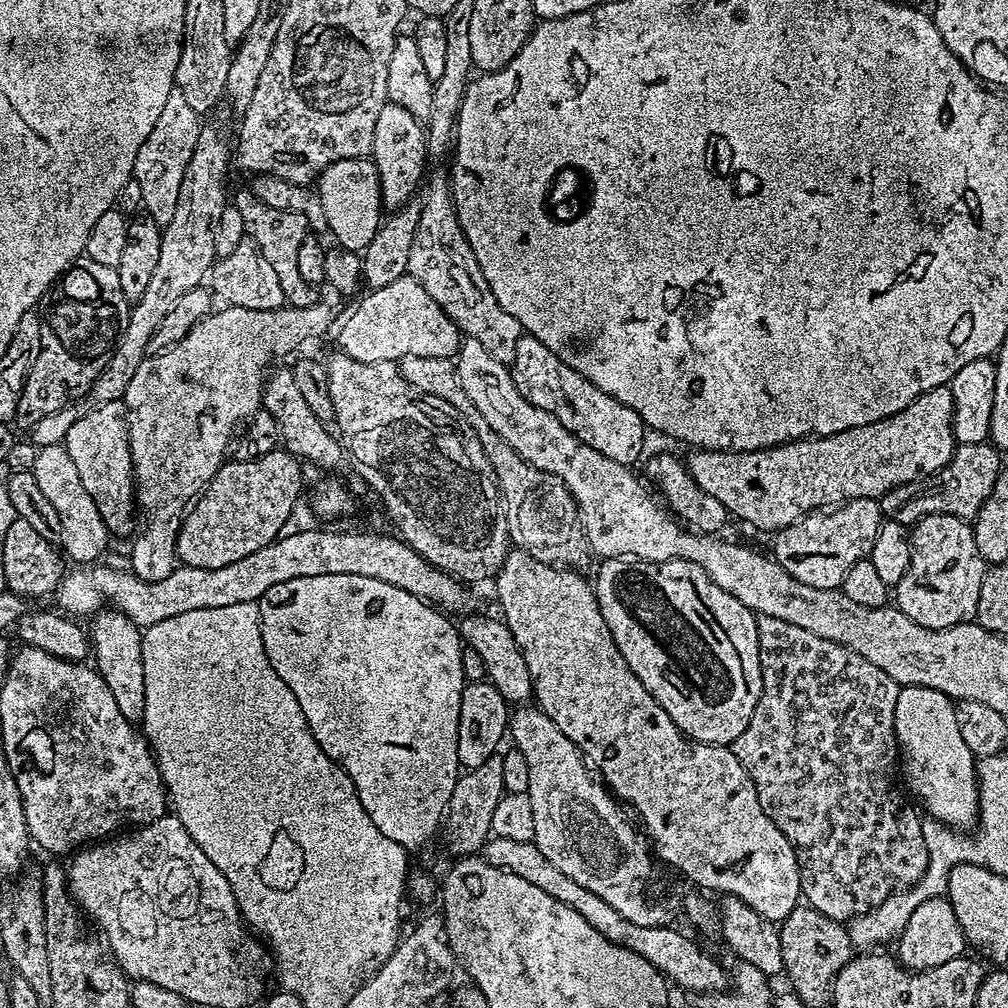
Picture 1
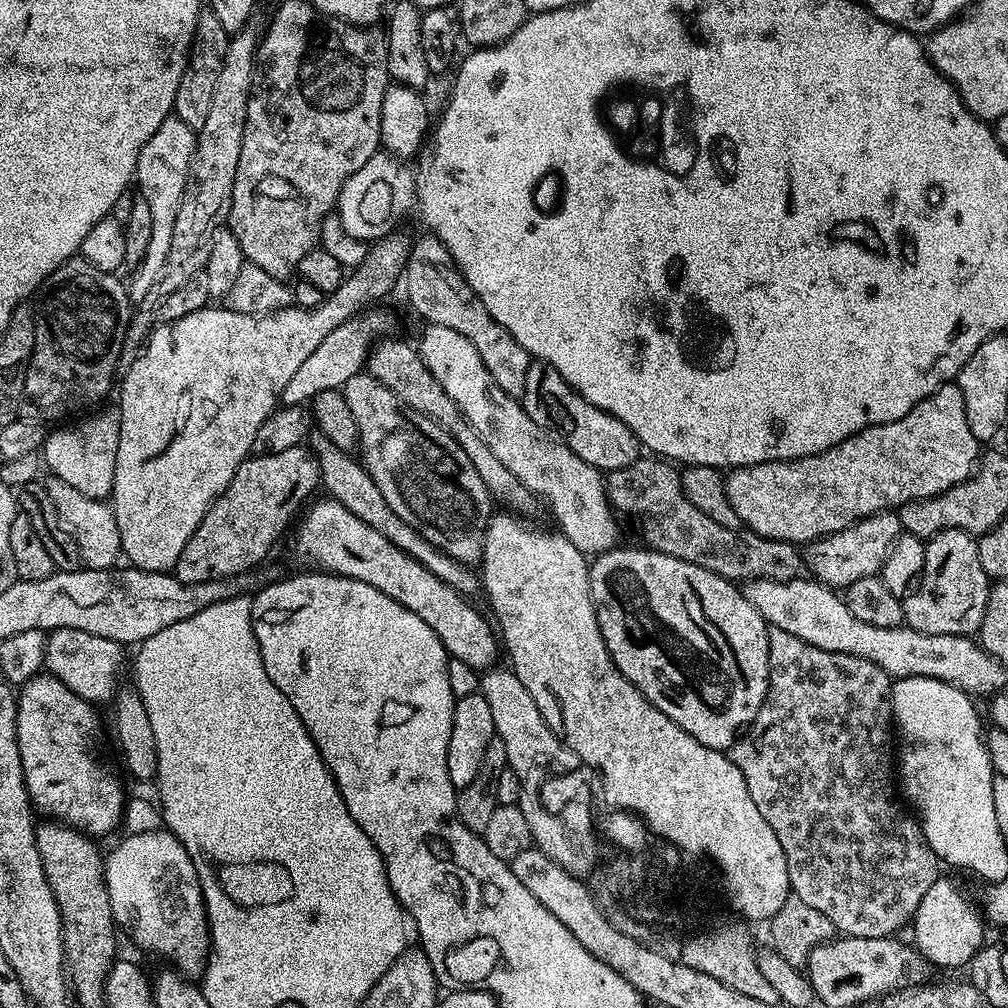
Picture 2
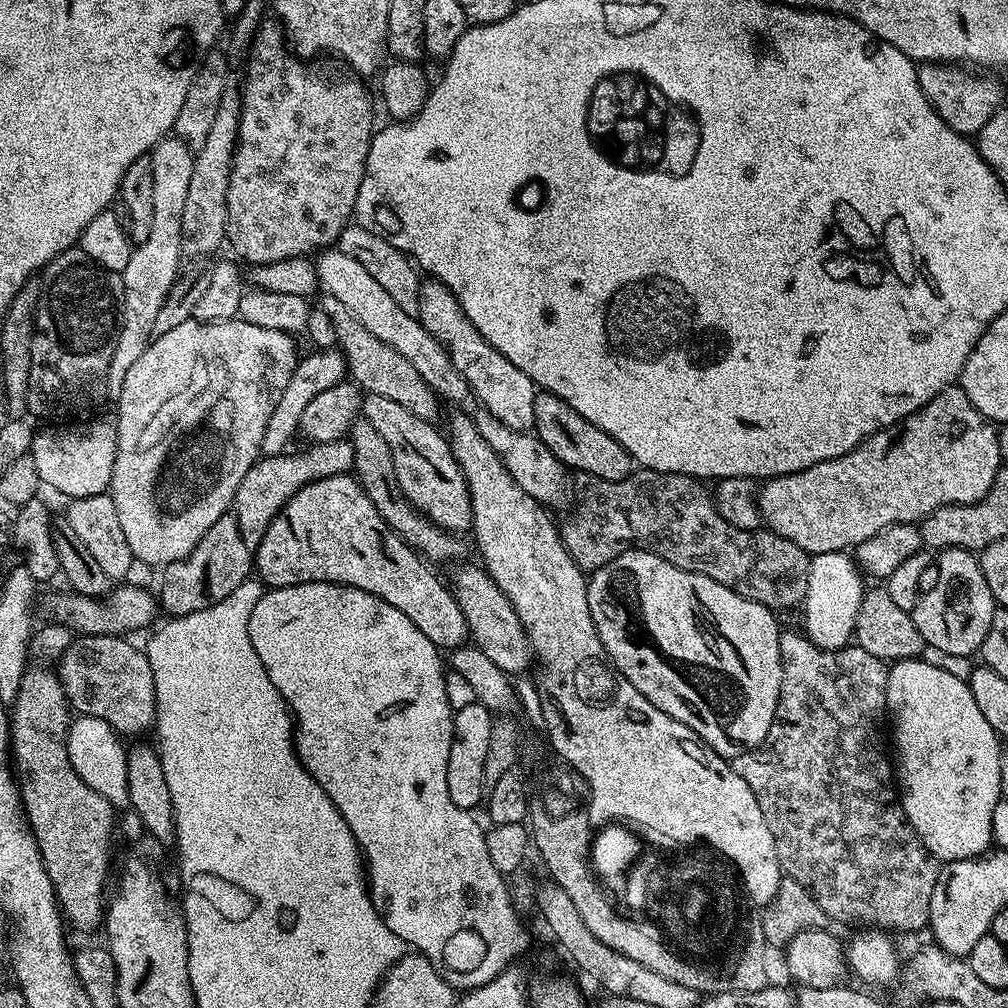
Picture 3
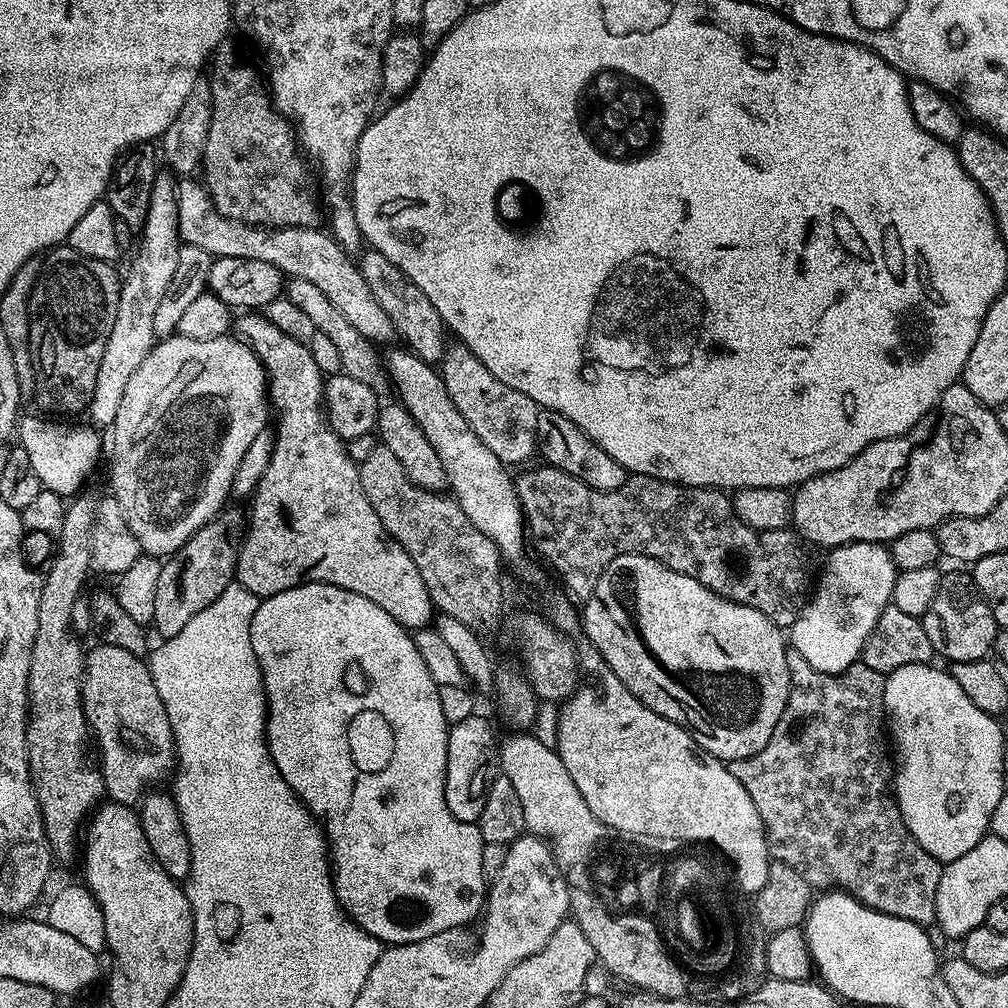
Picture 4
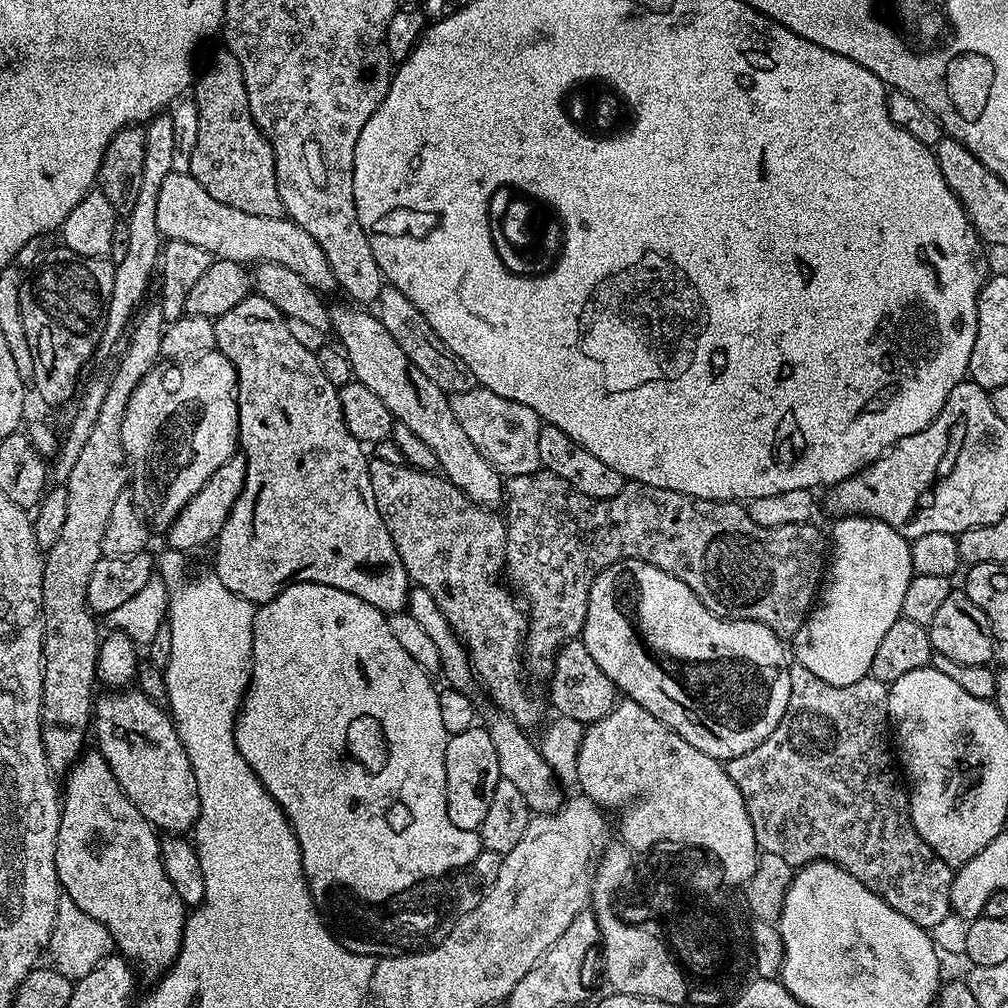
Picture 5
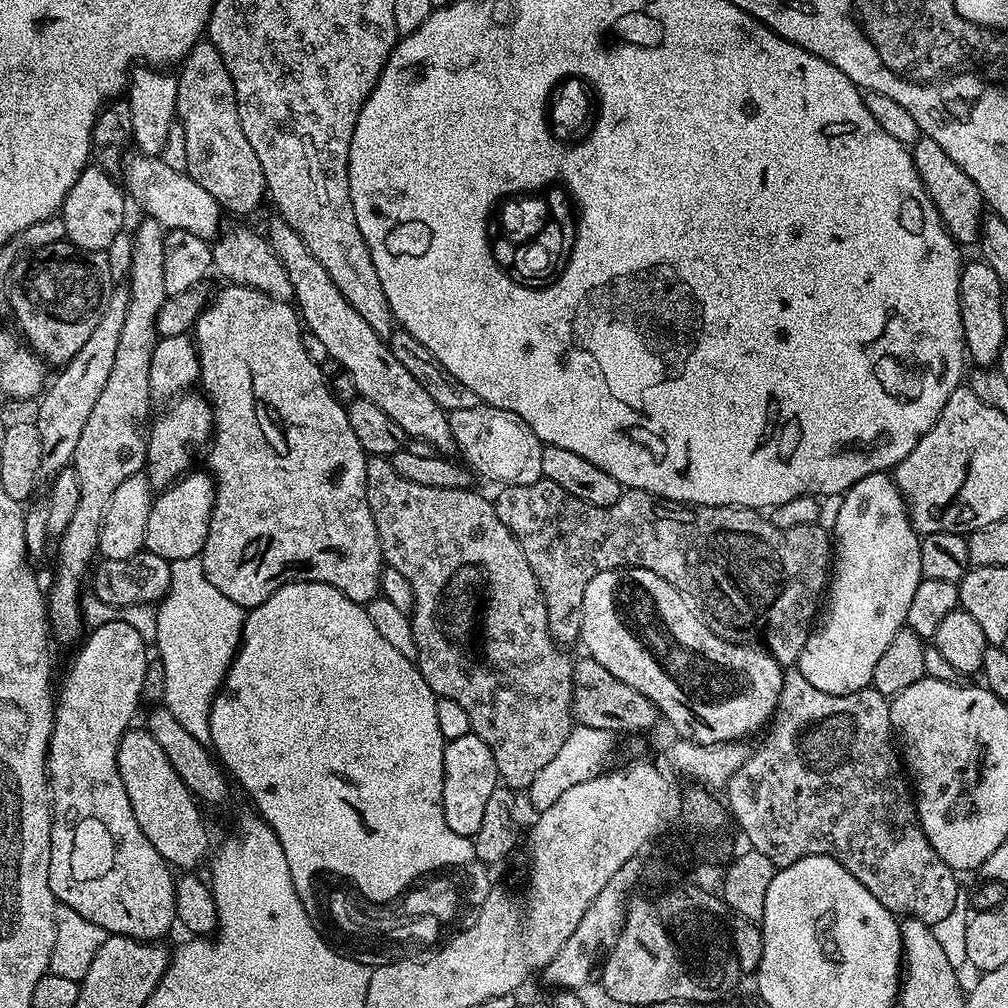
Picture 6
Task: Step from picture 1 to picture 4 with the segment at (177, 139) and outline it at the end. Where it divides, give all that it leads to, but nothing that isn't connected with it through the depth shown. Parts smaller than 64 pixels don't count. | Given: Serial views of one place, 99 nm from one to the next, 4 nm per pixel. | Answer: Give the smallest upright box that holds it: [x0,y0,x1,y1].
[86,175,182,430]

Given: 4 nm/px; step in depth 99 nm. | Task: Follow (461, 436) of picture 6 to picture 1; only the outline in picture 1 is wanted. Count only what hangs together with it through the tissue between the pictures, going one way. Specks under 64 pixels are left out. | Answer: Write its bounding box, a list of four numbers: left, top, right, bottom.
[407,170,525,366]

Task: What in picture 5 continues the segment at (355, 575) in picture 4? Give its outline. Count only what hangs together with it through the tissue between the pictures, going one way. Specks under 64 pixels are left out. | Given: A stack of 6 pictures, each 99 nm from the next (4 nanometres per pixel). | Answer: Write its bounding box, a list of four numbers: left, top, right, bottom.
[214,294,410,614]

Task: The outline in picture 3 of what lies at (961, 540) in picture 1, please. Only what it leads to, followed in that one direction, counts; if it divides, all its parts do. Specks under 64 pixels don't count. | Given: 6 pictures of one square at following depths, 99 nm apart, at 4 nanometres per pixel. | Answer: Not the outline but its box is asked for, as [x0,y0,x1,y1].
[910,548,998,656]

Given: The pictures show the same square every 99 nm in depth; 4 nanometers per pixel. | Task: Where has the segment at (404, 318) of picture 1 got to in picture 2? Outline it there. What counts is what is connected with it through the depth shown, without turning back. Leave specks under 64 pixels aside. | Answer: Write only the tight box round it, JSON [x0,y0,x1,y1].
[282,310,392,405]

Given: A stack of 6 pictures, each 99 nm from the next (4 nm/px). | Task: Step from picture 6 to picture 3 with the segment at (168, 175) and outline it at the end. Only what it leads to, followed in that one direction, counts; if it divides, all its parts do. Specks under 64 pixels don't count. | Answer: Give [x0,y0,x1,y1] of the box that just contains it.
[314,246,473,404]

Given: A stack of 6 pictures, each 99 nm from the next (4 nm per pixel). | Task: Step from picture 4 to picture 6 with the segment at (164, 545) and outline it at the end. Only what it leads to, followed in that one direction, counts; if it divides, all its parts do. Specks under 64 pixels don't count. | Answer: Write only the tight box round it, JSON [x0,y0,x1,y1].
[146,394,214,490]

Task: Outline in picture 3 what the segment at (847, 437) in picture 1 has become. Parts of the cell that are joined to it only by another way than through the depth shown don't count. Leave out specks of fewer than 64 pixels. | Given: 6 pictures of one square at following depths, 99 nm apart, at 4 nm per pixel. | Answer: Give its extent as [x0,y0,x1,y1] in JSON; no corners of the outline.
[758,386,1001,556]

